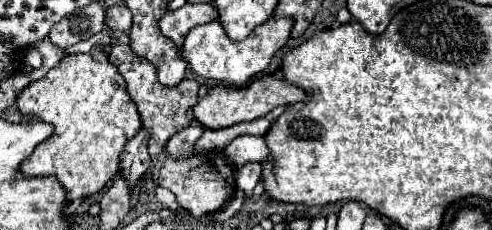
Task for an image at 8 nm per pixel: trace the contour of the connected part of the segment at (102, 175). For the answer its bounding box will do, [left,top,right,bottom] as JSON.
[18,46,142,200]

